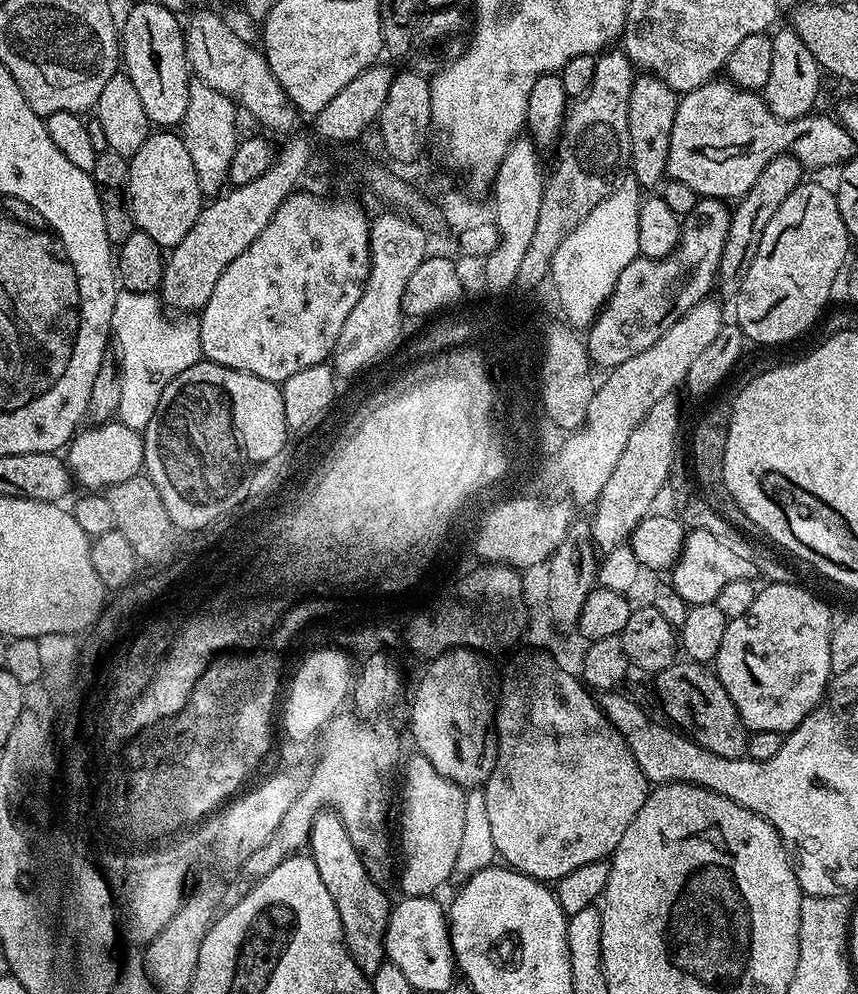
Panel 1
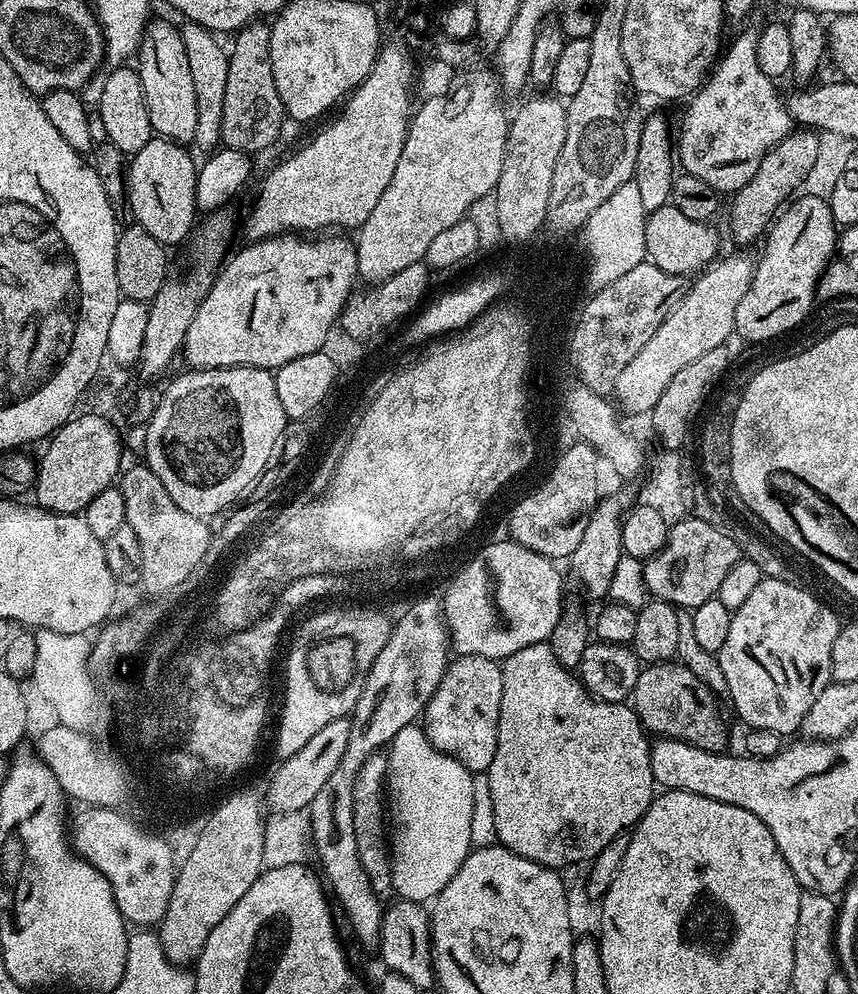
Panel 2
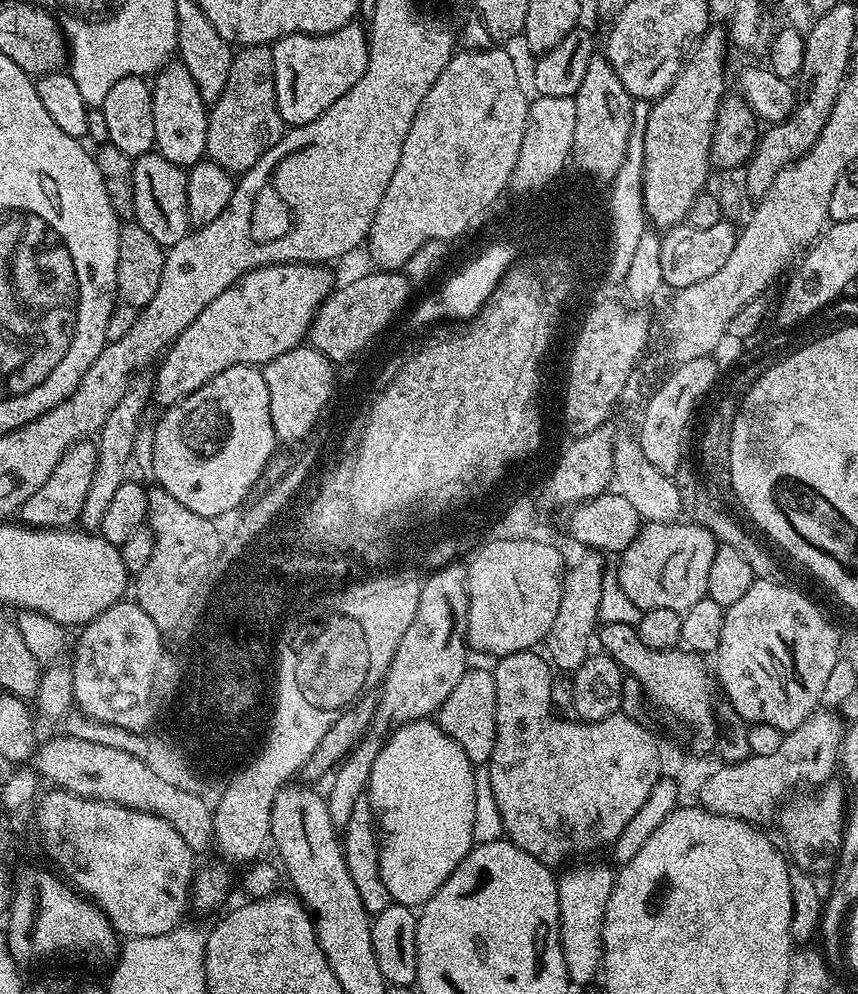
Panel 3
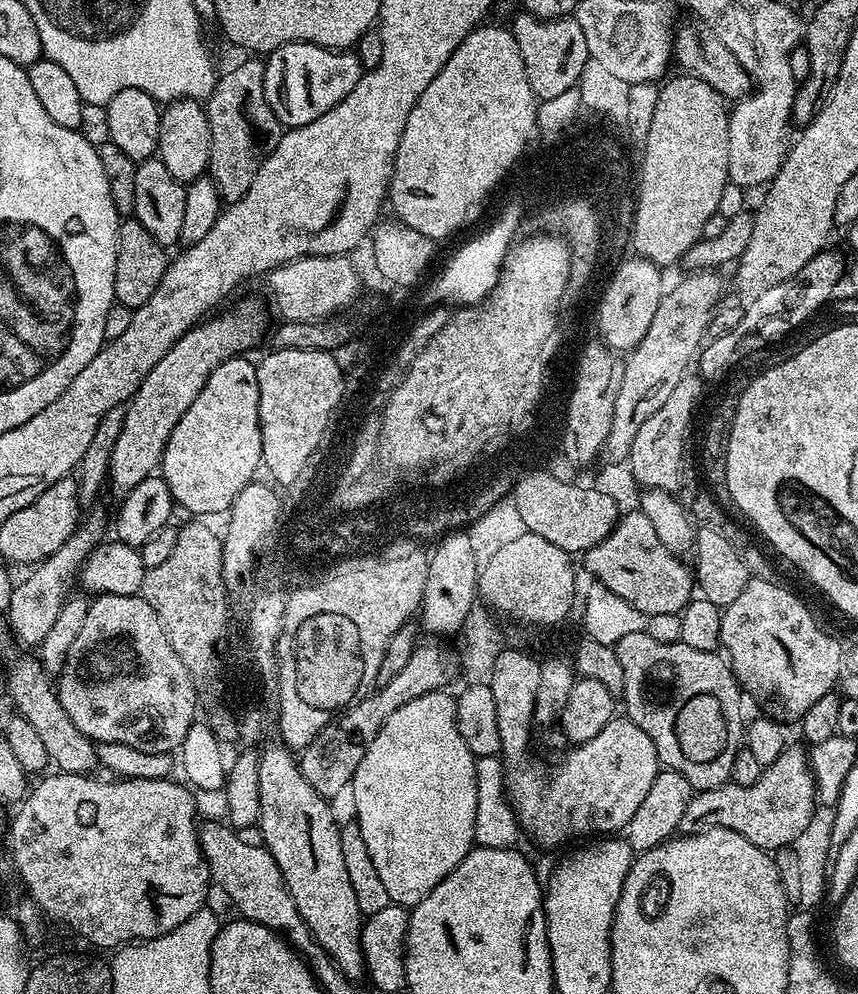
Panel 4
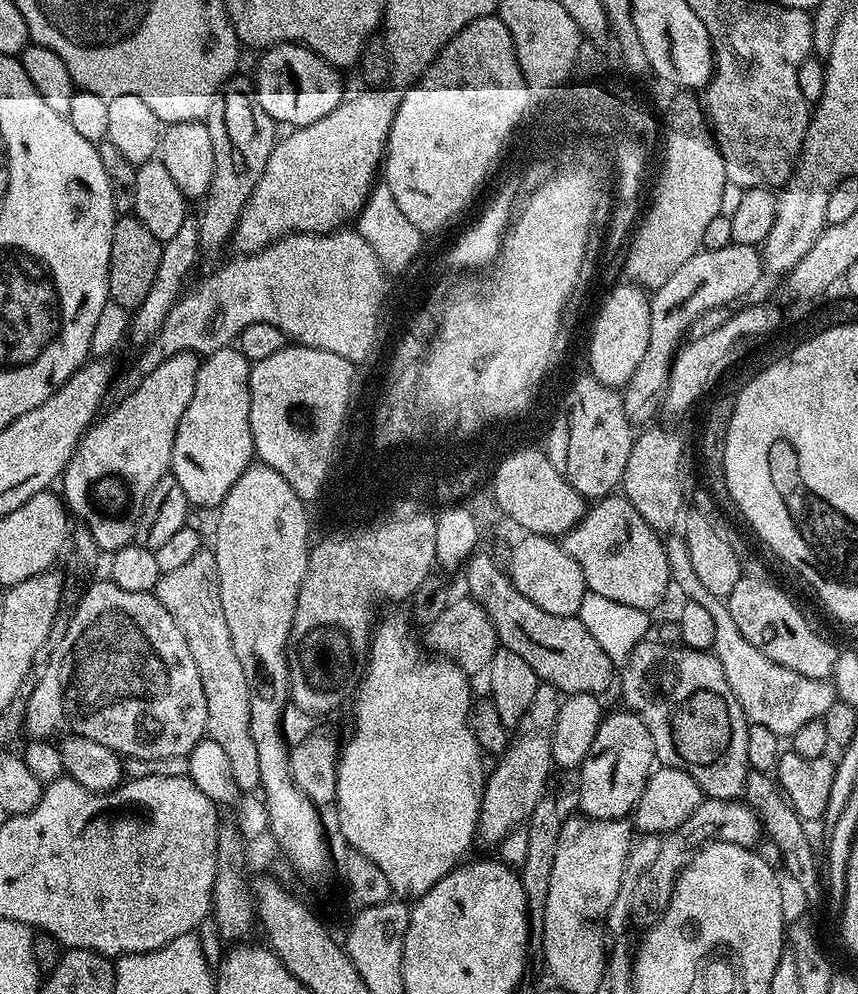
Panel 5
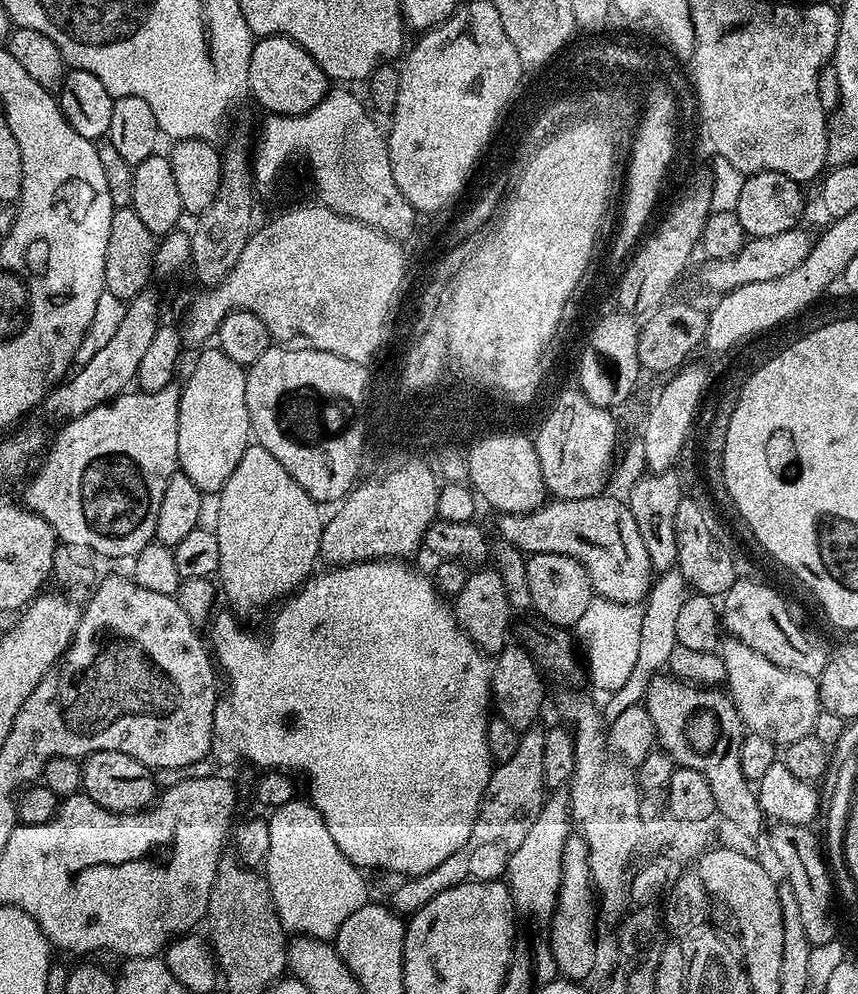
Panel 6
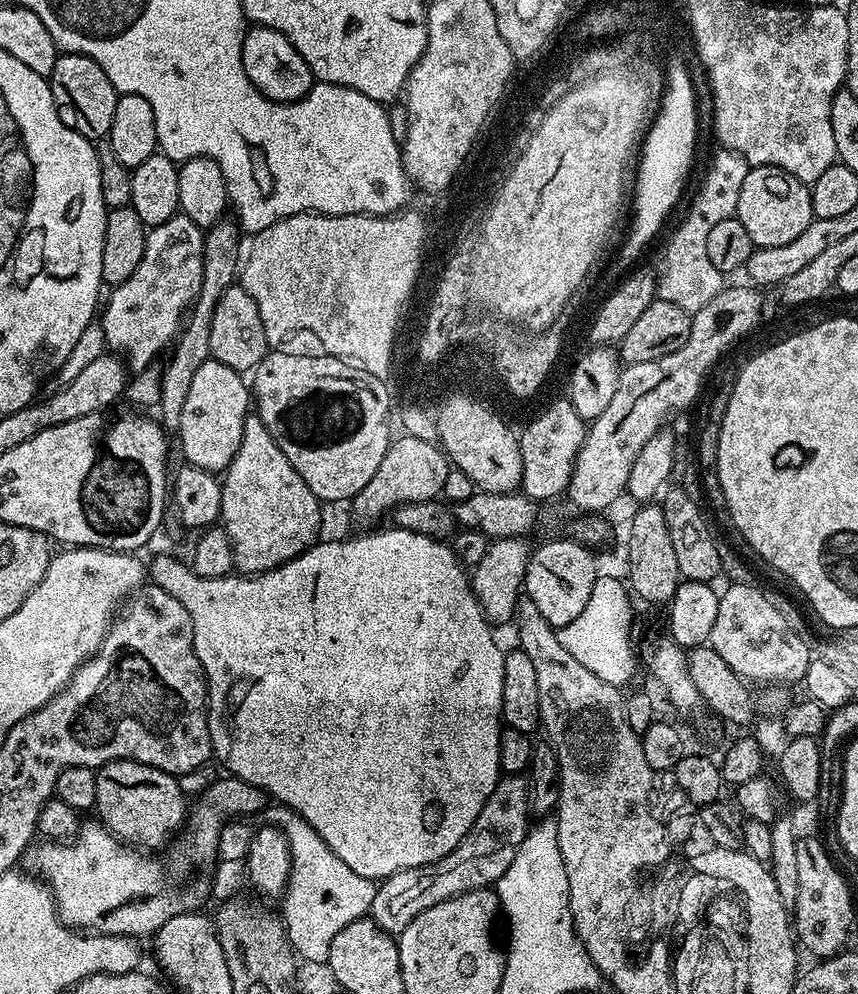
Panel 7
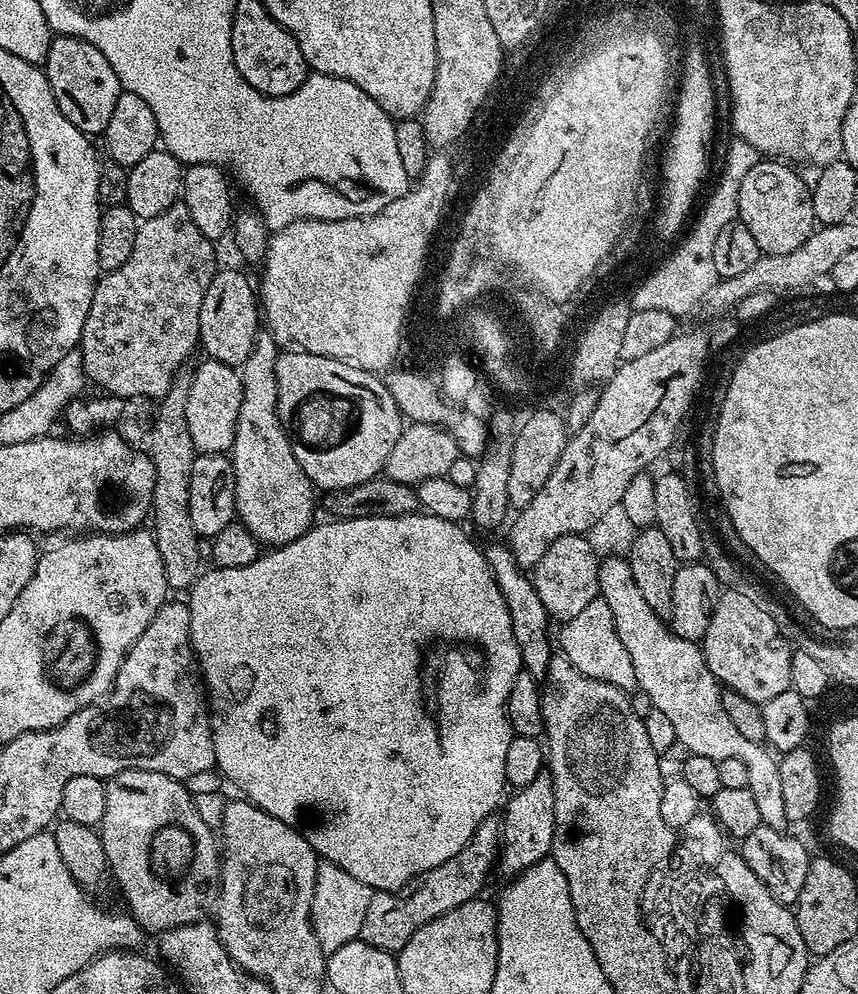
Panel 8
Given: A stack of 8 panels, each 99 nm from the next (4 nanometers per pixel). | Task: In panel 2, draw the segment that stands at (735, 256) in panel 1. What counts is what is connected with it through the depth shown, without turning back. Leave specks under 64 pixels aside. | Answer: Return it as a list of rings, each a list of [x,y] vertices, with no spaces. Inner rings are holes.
[[[794,130],[786,138],[782,138],[778,146],[770,149],[766,158],[762,158],[762,162],[758,162],[754,178],[750,178],[746,186],[731,193],[732,209],[728,212],[728,228],[732,231],[734,243],[752,244],[771,229],[786,202],[791,201],[794,194],[801,191],[799,188],[803,186],[804,179],[815,170],[816,163],[820,160],[819,138],[821,139],[812,130]]]

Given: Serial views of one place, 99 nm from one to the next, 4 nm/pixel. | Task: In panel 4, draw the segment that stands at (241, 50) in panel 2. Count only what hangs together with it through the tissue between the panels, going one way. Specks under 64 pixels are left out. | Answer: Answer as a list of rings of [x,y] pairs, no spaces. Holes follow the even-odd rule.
[[[248,58],[236,64],[228,73],[216,81],[214,90],[206,97],[206,111],[210,126],[210,158],[207,175],[216,184],[221,201],[225,205],[238,202],[254,174],[258,174],[260,164],[278,146],[282,135],[279,118],[270,110],[266,102],[264,85],[265,61],[260,58]]]

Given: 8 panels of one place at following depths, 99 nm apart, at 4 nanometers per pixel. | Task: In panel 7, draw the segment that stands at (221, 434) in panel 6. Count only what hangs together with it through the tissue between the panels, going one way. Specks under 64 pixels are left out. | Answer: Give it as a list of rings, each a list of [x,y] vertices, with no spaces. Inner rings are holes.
[[[208,359],[198,366],[186,402],[182,405],[182,422],[178,429],[184,460],[207,472],[223,473],[230,466],[242,442],[242,426],[250,414],[250,388],[241,373]]]

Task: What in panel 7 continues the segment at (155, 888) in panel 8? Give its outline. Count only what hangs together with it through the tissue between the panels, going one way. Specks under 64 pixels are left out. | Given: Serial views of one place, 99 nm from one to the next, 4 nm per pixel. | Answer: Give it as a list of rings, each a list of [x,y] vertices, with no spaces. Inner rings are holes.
[[[111,760],[110,763],[95,769],[95,774],[98,782],[95,815],[100,815],[97,816],[99,823],[125,844],[137,850],[160,850],[185,827],[190,804],[186,799],[186,793],[180,788],[179,779],[169,772],[163,772],[154,766],[133,760]]]

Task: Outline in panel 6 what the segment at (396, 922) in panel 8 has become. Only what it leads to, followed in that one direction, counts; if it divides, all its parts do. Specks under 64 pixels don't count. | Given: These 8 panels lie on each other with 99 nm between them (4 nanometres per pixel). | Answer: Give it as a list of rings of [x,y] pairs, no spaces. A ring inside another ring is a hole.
[[[533,726],[521,731],[518,750],[514,750],[514,754],[510,754],[510,758],[506,758],[506,762],[493,767],[492,777],[480,803],[478,818],[474,818],[474,830],[470,830],[470,838],[466,838],[466,843],[458,846],[458,850],[454,850],[454,854],[450,854],[450,858],[446,858],[446,862],[442,862],[442,866],[434,866],[434,870],[426,870],[426,874],[410,876],[399,881],[401,884],[397,886],[396,893],[393,894],[392,901],[390,901],[391,907],[397,913],[417,912],[419,908],[426,906],[426,902],[430,902],[430,898],[442,894],[442,890],[450,890],[454,886],[465,884],[467,880],[499,880],[507,873],[508,863],[514,850],[518,850],[518,846],[522,846],[526,834],[530,834],[530,826],[534,826],[534,822],[538,822],[538,814],[544,809],[546,789],[542,765],[546,754],[546,738],[544,732],[538,729],[539,727]]]

